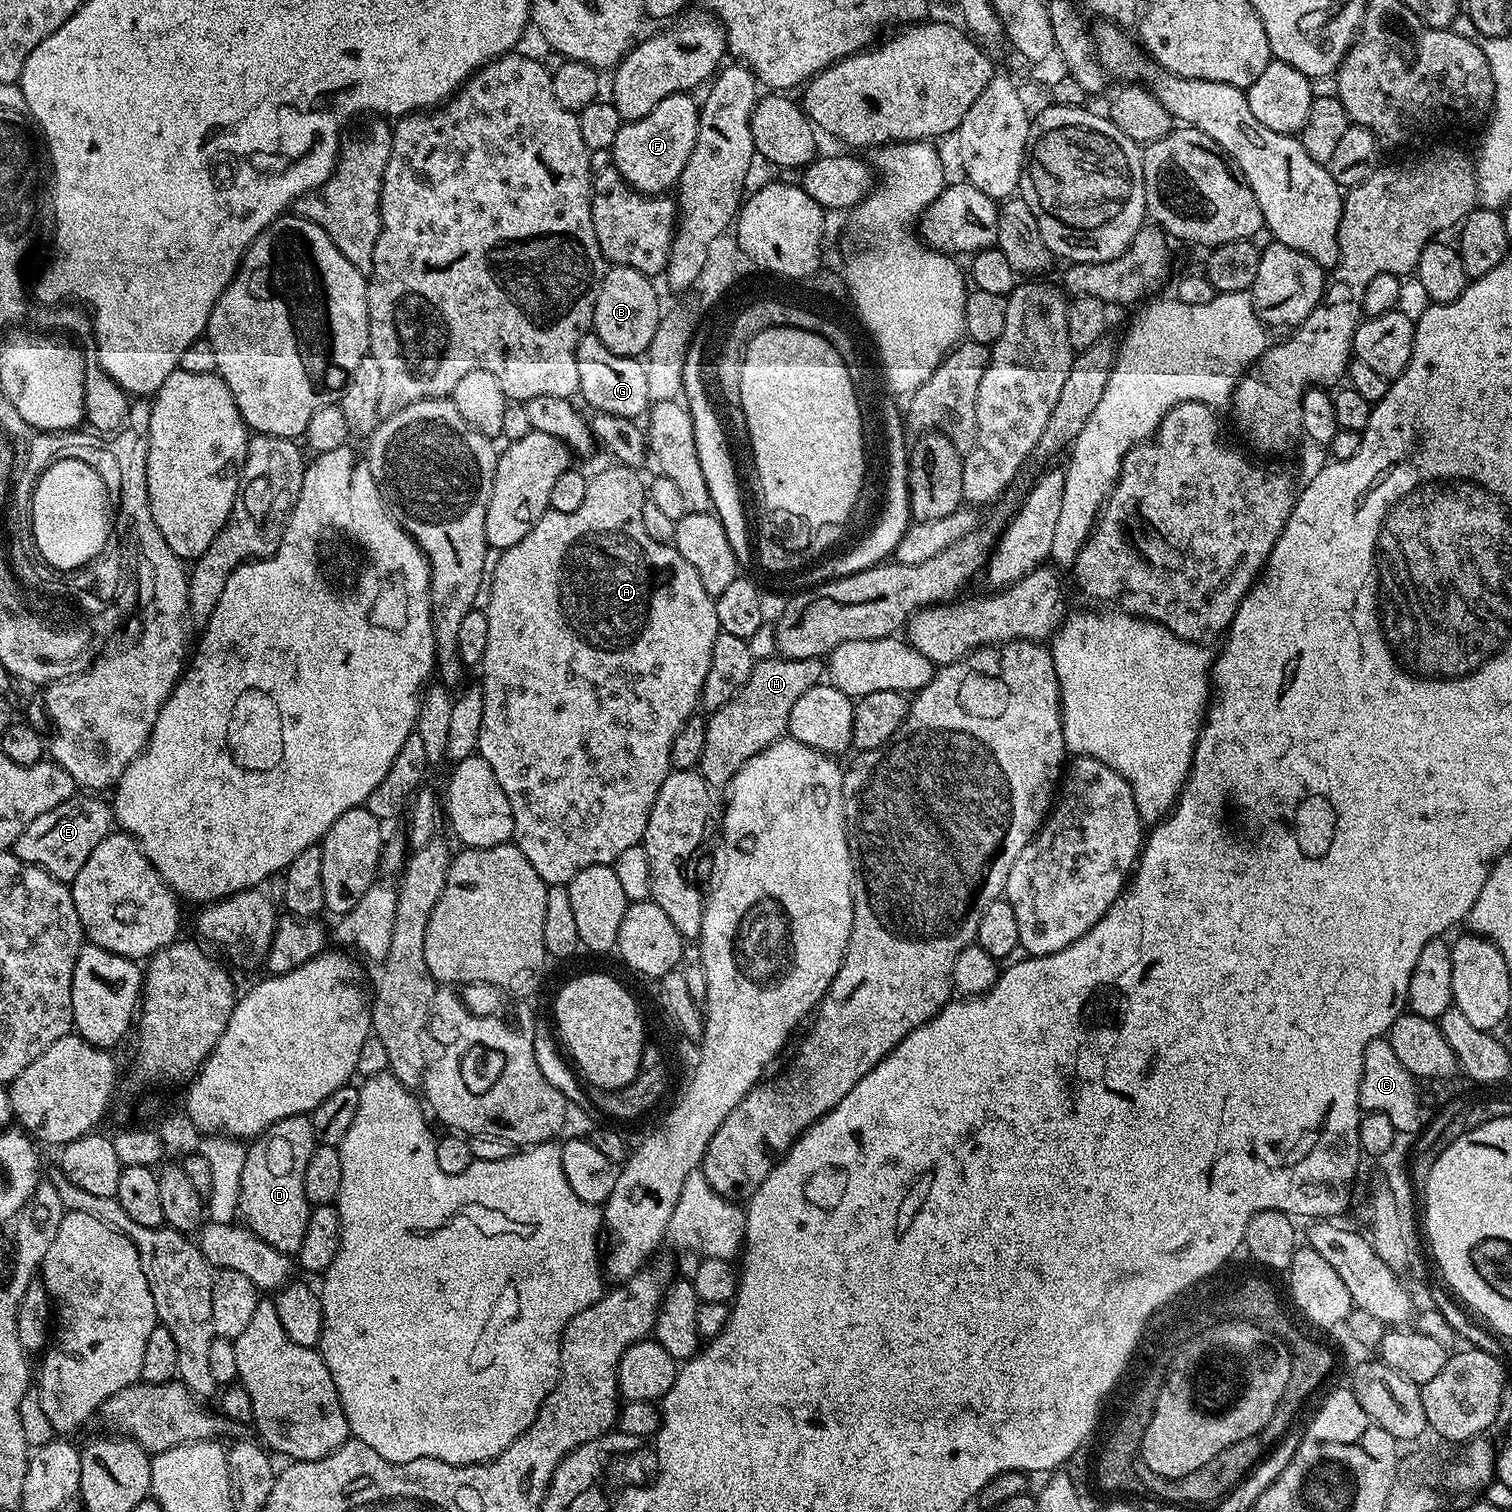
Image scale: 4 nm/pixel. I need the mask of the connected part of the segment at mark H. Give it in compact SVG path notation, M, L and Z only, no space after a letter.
M772 654L769 660L757 659L750 678L733 700L707 717L706 746L698 765L704 781L714 790L727 789L743 764L787 733L794 702L798 702L806 690L821 683L825 676L826 664L820 658L785 660L779 654Z

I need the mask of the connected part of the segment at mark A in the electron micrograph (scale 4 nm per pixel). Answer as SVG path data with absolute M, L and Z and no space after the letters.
M611 467L602 469L596 477L593 475L589 479L585 498L578 505L578 510L570 510L570 514L551 510L544 512L542 518L538 518L534 530L530 530L530 534L526 534L526 538L522 538L522 542L500 552L498 566L494 566L494 578L490 586L490 598L486 609L490 627L486 633L486 654L478 666L478 672L480 672L478 687L482 690L482 730L478 734L476 750L479 756L490 766L490 770L494 770L494 778L498 778L498 786L502 786L502 794L506 794L506 802L510 802L510 810L514 814L512 835L516 848L522 850L522 854L526 854L526 862L530 862L530 866L534 866L534 870L538 870L538 874L549 886L553 884L567 886L574 878L574 874L578 874L578 870L586 870L586 866L613 864L618 858L618 854L623 854L626 850L630 850L630 846L643 841L646 822L650 818L650 810L654 806L654 798L658 798L658 790L662 790L662 782L672 768L670 746L674 746L674 734L678 734L678 730L682 730L684 723L697 711L700 704L700 691L706 682L706 670L710 670L710 658L714 654L714 642L721 632L715 599L710 594L706 594L706 589L702 586L702 581L698 578L694 566L690 566L690 562L686 562L686 558L682 558L682 554L678 554L675 546L654 542L654 538L650 538L650 534L646 534L646 526L642 523L642 506L646 499L646 484L643 479L640 481L641 473L635 468Z

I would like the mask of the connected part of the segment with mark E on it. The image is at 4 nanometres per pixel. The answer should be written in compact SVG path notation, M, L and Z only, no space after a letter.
M77 794L62 806L38 814L11 846L11 851L22 862L46 870L54 878L70 882L86 866L86 858L94 854L94 846L102 842L113 831L114 809L107 799L99 800L96 794Z

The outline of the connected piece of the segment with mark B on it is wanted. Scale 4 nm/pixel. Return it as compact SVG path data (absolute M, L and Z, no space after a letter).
M612 266L603 273L596 295L591 331L610 350L614 350L614 354L640 358L650 346L662 317L660 300L652 284L655 283L649 277L633 268Z

